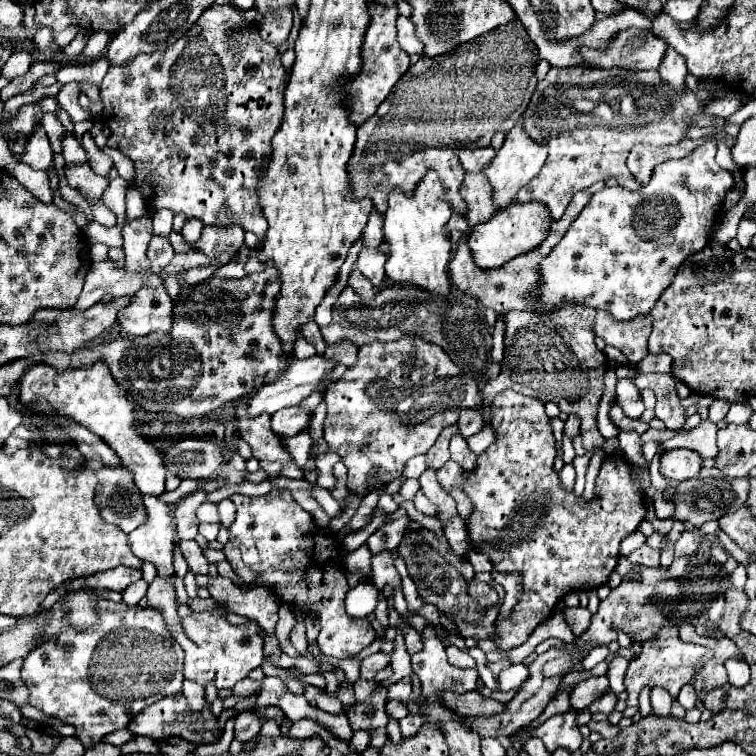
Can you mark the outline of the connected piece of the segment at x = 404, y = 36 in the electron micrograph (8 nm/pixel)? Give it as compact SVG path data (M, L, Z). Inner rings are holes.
M398 17L396 21L396 27L398 27L398 43L400 47L408 53L408 55L414 55L414 53L422 53L422 43L416 39L414 35L414 25L408 17Z

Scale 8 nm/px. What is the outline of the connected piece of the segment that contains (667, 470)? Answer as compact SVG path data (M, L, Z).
M670 449L660 457L660 473L666 479L686 481L690 477L698 477L702 463L702 455L692 449Z

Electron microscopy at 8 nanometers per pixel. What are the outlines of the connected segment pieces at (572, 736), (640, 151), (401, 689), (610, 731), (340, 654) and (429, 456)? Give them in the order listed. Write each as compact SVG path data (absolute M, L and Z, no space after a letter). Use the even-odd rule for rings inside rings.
M568 709L562 715L550 717L546 723L536 727L532 731L534 737L540 737L548 749L548 753L554 753L558 747L564 747L568 751L576 751L582 743L582 735L576 725L576 709Z
M682 139L678 145L666 145L666 147L652 147L652 145L640 143L628 155L628 169L642 185L646 185L650 181L652 169L658 163L664 163L674 157L684 157L690 151L694 151L694 147L698 147L698 143L700 141L690 141L690 139Z
M404 677L400 679L398 683L392 683L386 687L386 697L392 701L392 699L398 699L402 701L404 705L408 705L408 699L412 695L412 683L410 683L410 677Z
M594 721L594 723L588 723L588 727L592 729L592 731L598 731L604 739L612 739L612 737L616 737L618 735L618 727L612 727L608 721Z
M272 489L262 497L246 497L236 493L230 499L236 505L236 521L230 525L230 541L222 551L232 569L246 583L260 577L264 585L272 587L280 601L296 603L300 613L306 613L306 617L316 617L320 621L318 647L324 655L346 659L368 647L374 641L370 621L348 617L344 611L348 583L346 575L338 573L344 569L338 539L332 537L328 529L314 525L312 515L292 499L290 491Z
M450 425L450 427L446 427L446 429L440 433L440 437L438 437L436 443L434 443L434 447L431 447L428 453L426 453L426 463L428 463L428 467L440 469L440 467L450 459L448 443L450 443L450 437L452 437L456 431L458 431L458 425Z

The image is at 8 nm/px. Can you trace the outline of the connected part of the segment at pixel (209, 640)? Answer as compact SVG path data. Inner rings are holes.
M194 613L182 619L182 627L186 629L186 635L198 645L198 657L202 657L206 663L210 663L210 669L214 671L214 677L210 681L216 681L218 689L232 689L240 679L244 679L254 667L260 667L262 661L262 637L260 637L260 627L256 621L248 621L246 627L236 627L230 625L224 617L212 615L212 613Z

